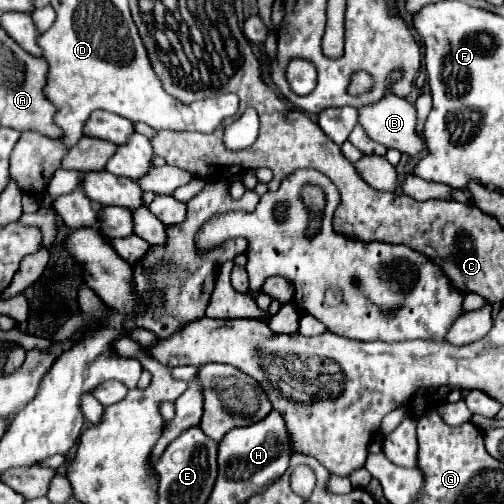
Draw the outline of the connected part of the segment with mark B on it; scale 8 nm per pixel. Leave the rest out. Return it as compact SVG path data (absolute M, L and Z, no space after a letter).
M386 95L382 101L374 103L374 105L368 105L368 107L360 107L358 109L360 113L360 119L358 123L366 129L366 133L382 143L384 147L388 149L396 149L400 153L406 153L410 157L418 155L424 151L426 143L424 143L424 137L422 133L418 133L418 117L416 117L416 107L412 103L408 103L406 99L400 99L400 97L394 97L394 95Z

